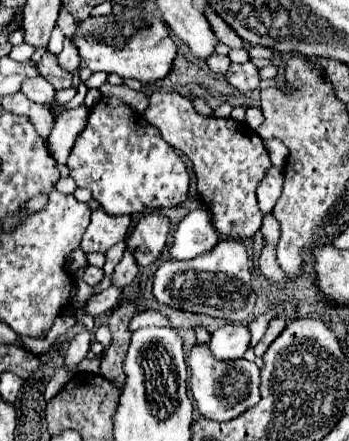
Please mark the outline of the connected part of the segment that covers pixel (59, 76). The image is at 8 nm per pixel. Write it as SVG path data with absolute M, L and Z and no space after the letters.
M45 51L41 61L37 63L37 69L39 69L39 75L45 77L57 91L59 89L67 89L73 85L73 75L69 71L65 71L59 61L57 61L57 55Z

